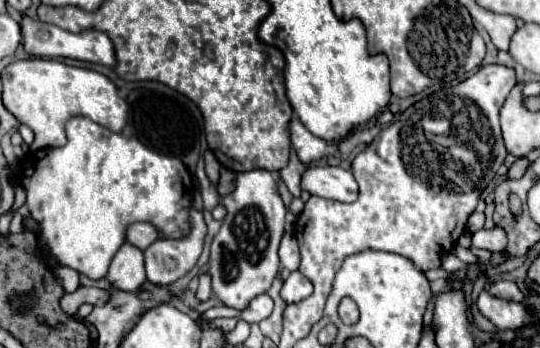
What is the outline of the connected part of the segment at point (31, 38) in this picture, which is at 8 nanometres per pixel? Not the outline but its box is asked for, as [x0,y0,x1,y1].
[23,18,117,66]

